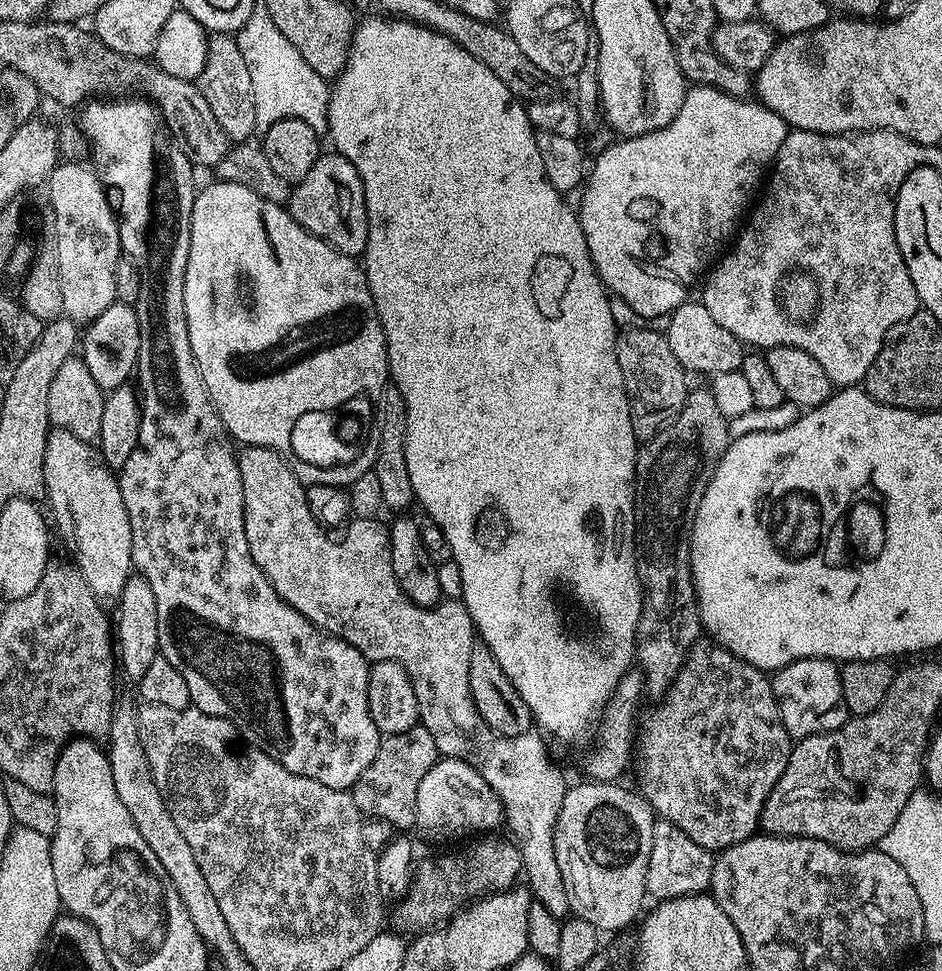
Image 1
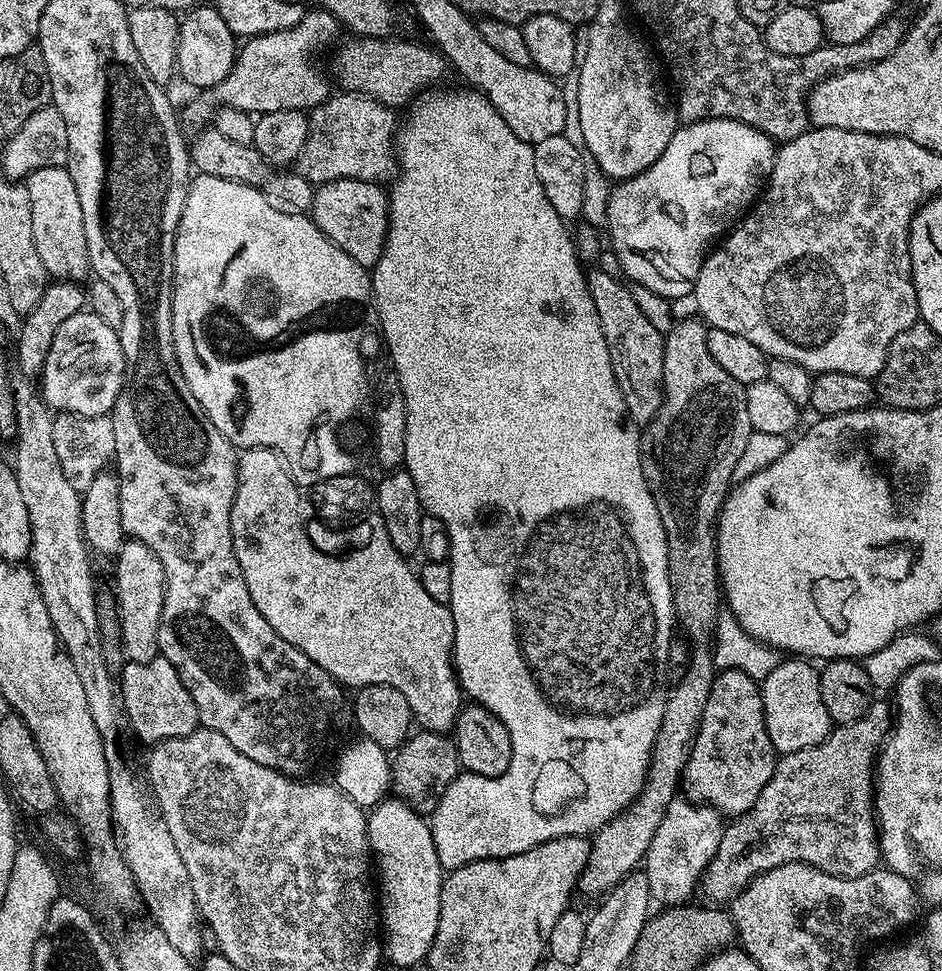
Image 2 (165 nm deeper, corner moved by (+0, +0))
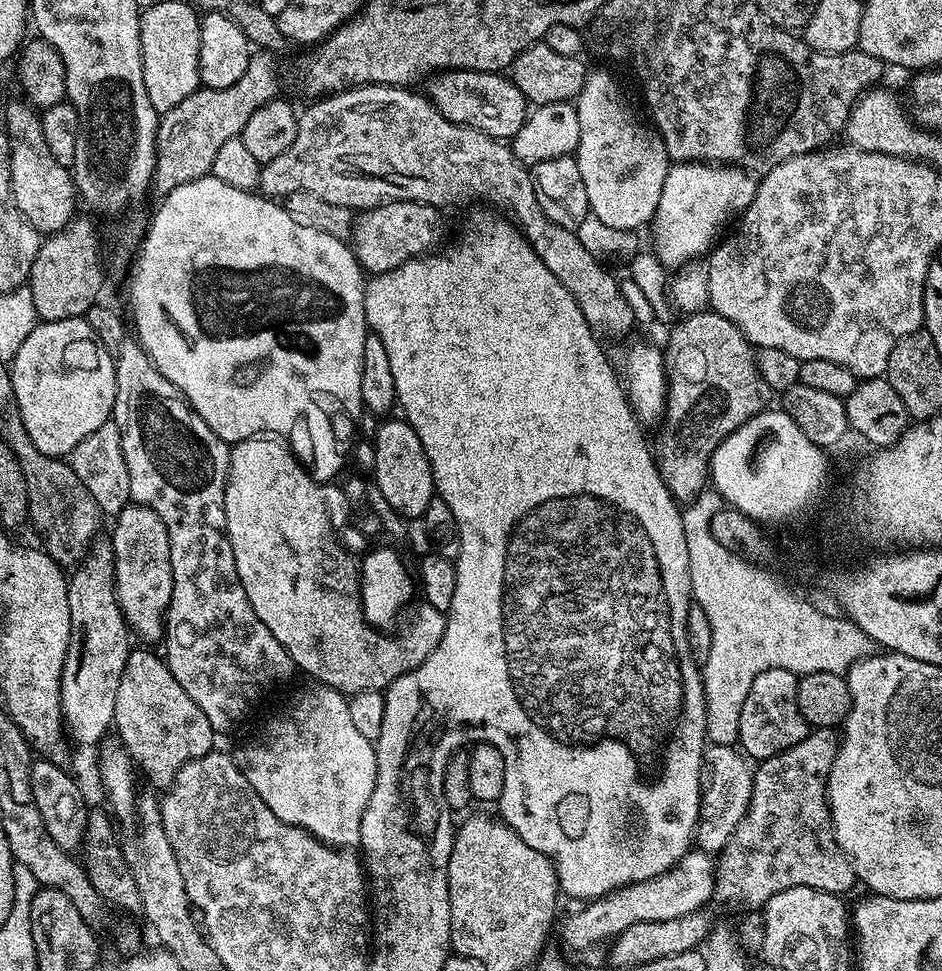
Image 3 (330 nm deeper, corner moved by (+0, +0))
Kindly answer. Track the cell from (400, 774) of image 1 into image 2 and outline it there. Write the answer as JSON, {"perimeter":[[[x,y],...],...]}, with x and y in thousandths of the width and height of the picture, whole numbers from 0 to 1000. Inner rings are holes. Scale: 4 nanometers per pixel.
{"perimeter":[[[443,753],[419,771],[415,780],[416,799],[414,812],[429,827],[441,836],[458,838],[465,826],[473,818],[478,805],[489,794],[484,763],[479,757],[469,754]]]}

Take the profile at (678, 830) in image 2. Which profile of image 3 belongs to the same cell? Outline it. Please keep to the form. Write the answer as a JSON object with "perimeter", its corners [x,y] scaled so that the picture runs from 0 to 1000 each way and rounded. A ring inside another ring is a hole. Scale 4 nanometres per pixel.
{"perimeter":[[[752,766],[747,772],[747,793],[743,804],[743,844],[739,848],[739,860],[737,869],[744,877],[762,880],[775,867],[775,859],[783,855],[783,847],[792,838],[796,830],[796,818],[798,817],[799,792],[794,791],[795,784],[785,769],[775,766]]]}

